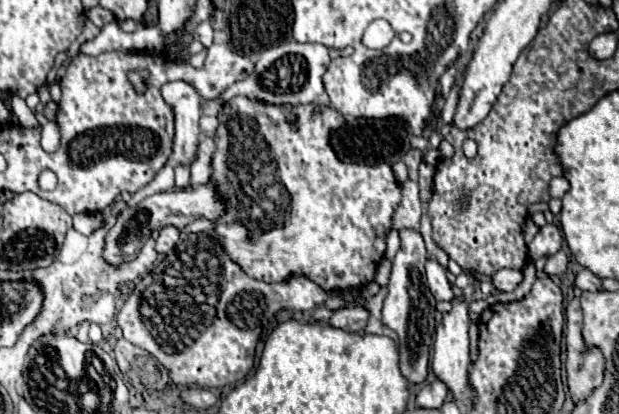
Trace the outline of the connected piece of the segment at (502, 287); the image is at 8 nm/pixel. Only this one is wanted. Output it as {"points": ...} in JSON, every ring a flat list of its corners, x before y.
{"points":[[500,269,492,275,492,285,498,291,512,291,522,281,522,273,514,269]]}

